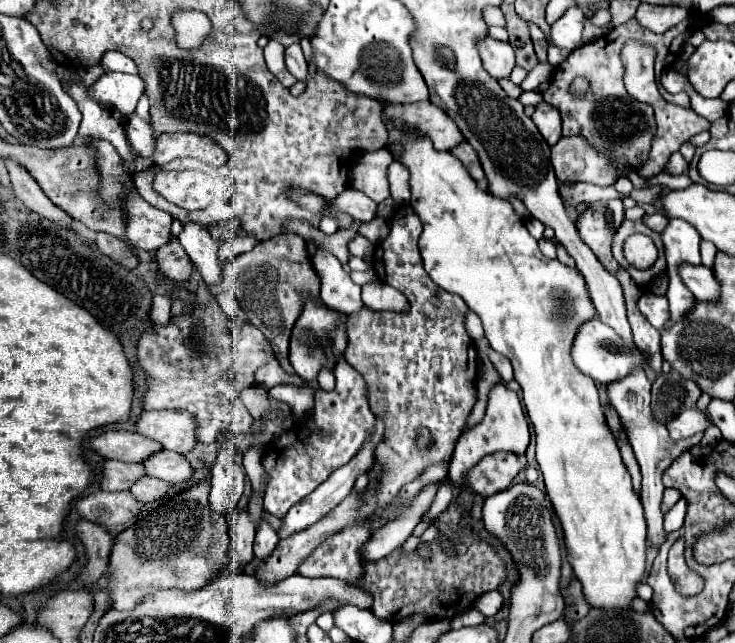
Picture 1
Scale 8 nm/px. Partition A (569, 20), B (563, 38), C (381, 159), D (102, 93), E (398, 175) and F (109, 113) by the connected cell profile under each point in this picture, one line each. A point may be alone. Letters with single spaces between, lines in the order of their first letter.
A B
C
D
E
F

